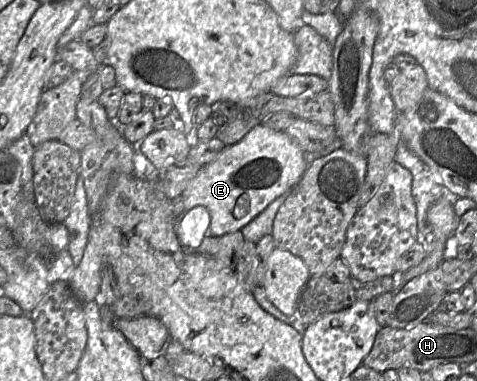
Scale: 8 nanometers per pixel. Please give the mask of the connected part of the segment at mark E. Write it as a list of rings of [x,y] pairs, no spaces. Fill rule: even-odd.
[[[258,124],[238,143],[227,146],[215,160],[202,166],[181,194],[183,212],[198,206],[208,210],[210,227],[200,236],[221,237],[240,231],[269,204],[296,186],[307,168],[306,154],[284,131]]]

